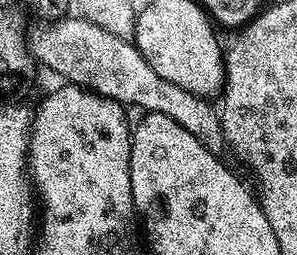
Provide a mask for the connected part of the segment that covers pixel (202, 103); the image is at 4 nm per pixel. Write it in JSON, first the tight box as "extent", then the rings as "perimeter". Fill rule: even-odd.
{"extent":[30,16,226,155],"perimeter":[[[67,16],[56,22],[37,24],[30,30],[30,53],[37,63],[49,66],[65,83],[83,86],[101,98],[112,98],[125,108],[137,106],[140,112],[161,113],[176,120],[182,128],[196,136],[210,150],[223,155],[226,150],[220,115],[209,99],[186,92],[170,80],[162,80],[128,38],[119,38],[115,30],[107,30],[89,22],[87,17]]]}

